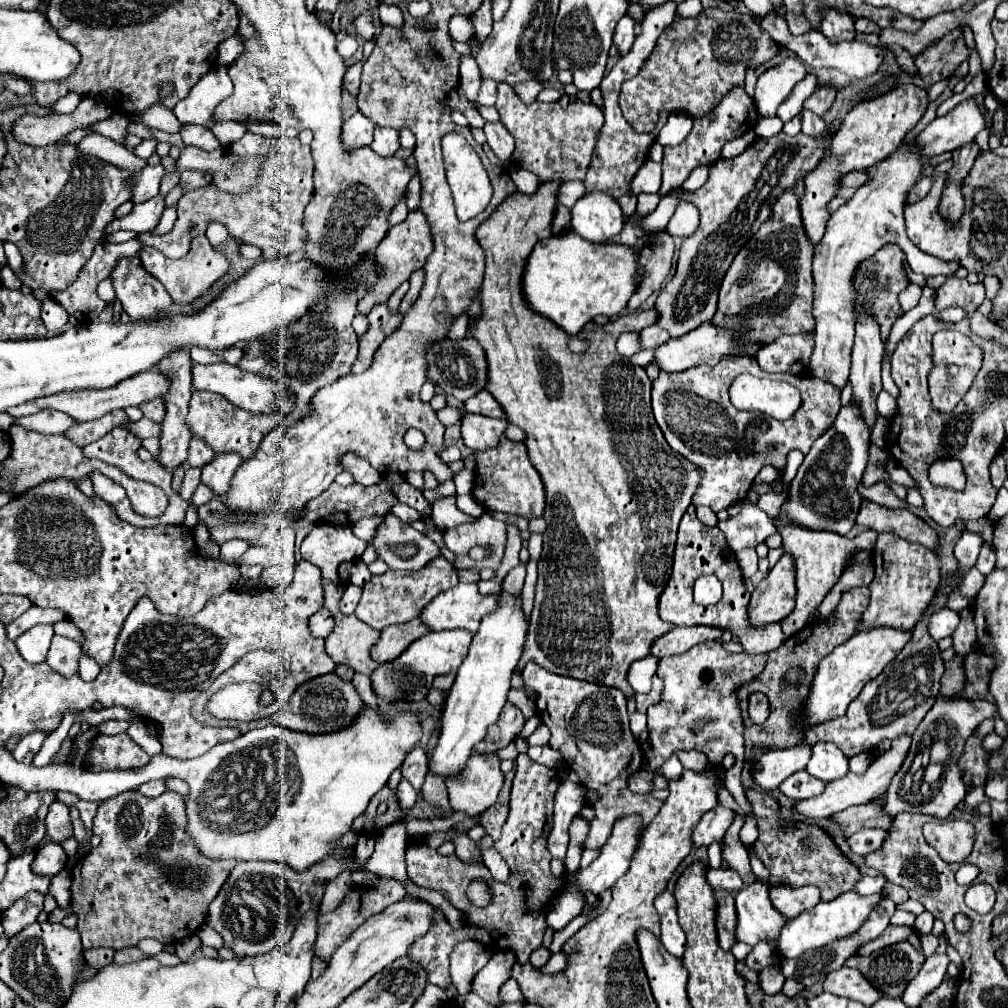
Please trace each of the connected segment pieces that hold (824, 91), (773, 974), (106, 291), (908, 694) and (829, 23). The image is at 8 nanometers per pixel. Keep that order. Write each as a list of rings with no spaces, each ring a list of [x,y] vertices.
[[[823,85],[821,89],[817,89],[817,91],[805,101],[803,109],[809,109],[809,111],[813,111],[815,115],[823,117],[823,115],[829,111],[829,107],[833,105],[833,101],[835,101],[835,93],[837,93],[837,89],[835,89],[833,85]]]
[[[767,967],[759,973],[759,985],[767,993],[779,993],[783,987],[783,981],[785,981],[785,977],[775,967]]]
[[[111,279],[101,281],[101,285],[99,285],[97,293],[99,293],[99,297],[101,297],[107,305],[111,305],[111,303],[113,303],[113,299],[115,299],[115,291],[113,291],[113,287],[111,287]]]
[[[953,571],[947,575],[943,585],[939,587],[933,603],[925,611],[923,621],[919,621],[913,629],[911,641],[903,647],[903,651],[873,679],[869,681],[859,697],[849,705],[847,713],[843,717],[823,721],[819,725],[813,725],[807,735],[805,743],[815,745],[819,741],[831,741],[835,743],[847,757],[859,755],[859,753],[869,753],[873,751],[881,741],[895,741],[895,737],[901,735],[913,735],[925,713],[935,705],[939,699],[939,689],[941,689],[941,677],[945,669],[945,661],[941,657],[941,649],[937,641],[927,633],[927,617],[931,613],[937,613],[939,609],[947,607],[947,599],[953,593],[955,587],[965,579],[965,571]]]
[[[827,9],[827,13],[821,13],[819,29],[833,43],[851,41],[855,37],[854,21],[847,13],[839,13],[837,9]]]

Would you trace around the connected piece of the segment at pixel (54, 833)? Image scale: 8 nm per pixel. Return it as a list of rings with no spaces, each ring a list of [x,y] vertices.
[[[57,799],[51,803],[49,813],[47,813],[47,837],[59,843],[71,835],[73,835],[73,827],[71,827],[71,817],[69,817],[69,807]]]

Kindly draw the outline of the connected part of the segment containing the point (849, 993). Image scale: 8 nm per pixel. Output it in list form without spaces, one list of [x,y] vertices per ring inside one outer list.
[[[849,967],[831,971],[823,981],[823,989],[839,997],[855,999],[867,1007],[871,1007],[877,999],[881,999],[881,993],[877,993],[857,969],[849,969]]]

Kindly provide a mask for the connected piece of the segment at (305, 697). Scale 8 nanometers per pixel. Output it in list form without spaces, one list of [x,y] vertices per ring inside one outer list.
[[[329,673],[323,677],[315,677],[303,685],[299,685],[299,689],[295,691],[295,695],[291,697],[291,701],[277,711],[273,717],[265,717],[259,721],[225,721],[225,727],[237,727],[243,733],[255,727],[263,727],[269,723],[293,729],[293,731],[303,731],[303,733],[331,733],[331,731],[339,731],[343,727],[347,727],[355,715],[359,713],[359,709],[363,707],[361,697],[357,695],[357,691],[353,689],[351,683],[345,683],[337,673]]]

